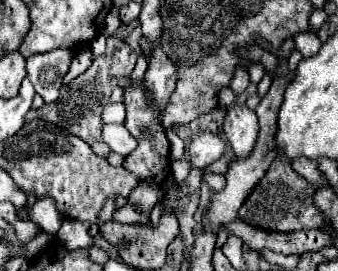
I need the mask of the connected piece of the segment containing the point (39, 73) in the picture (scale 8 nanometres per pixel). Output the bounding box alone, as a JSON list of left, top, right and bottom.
[27,43,91,103]

